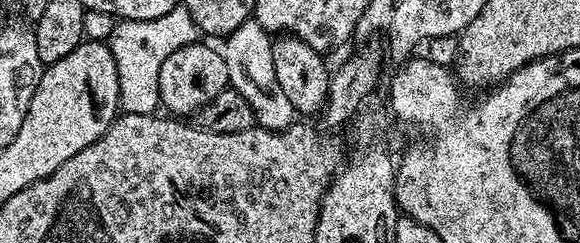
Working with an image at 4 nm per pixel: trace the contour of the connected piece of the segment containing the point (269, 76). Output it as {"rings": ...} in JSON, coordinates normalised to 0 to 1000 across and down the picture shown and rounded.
{"rings":[[[436,70],[409,111],[381,185],[388,243],[388,276],[395,292],[397,362],[416,374],[440,461],[445,527],[486,539],[510,510],[512,469],[505,424],[498,424],[498,391],[484,374],[484,342],[478,342],[478,292],[471,292],[469,140],[459,136]]]}

